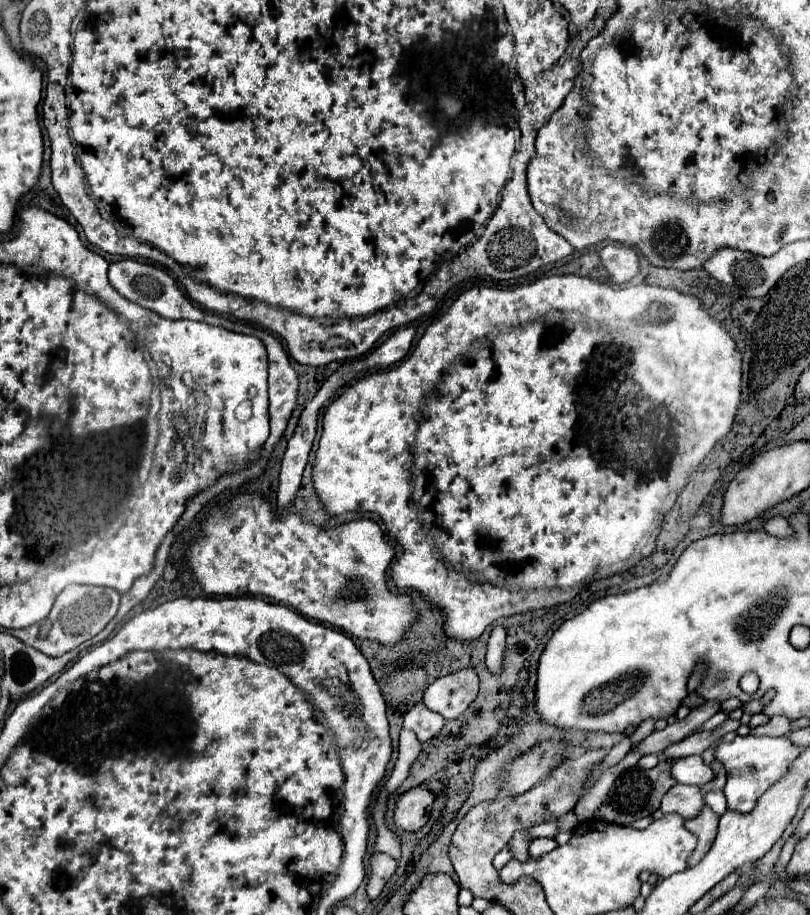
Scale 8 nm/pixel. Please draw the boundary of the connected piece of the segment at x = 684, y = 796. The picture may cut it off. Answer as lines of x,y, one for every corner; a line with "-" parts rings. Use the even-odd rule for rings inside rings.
676,784
662,798
660,810
664,814
676,812
676,814
680,814
682,818
688,820
688,818
694,818
702,810
702,806
704,806
704,796
700,794
700,788
698,786

